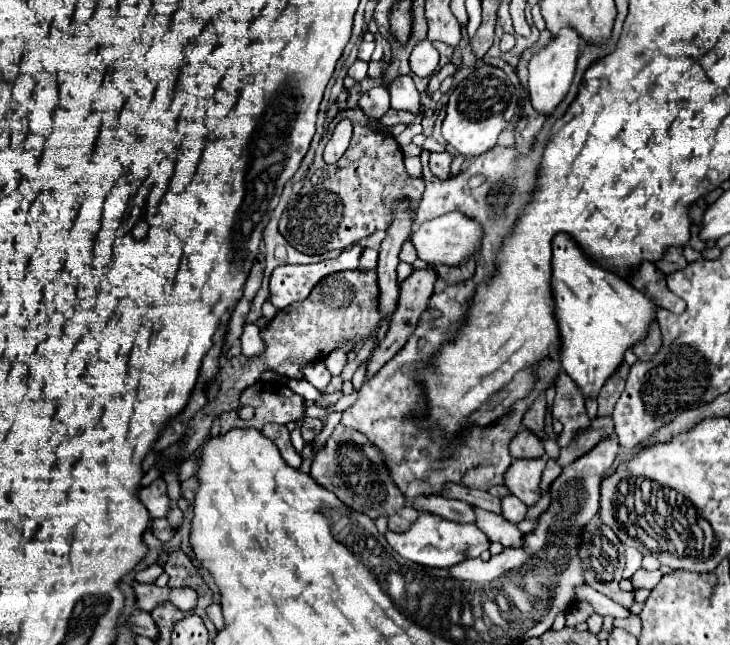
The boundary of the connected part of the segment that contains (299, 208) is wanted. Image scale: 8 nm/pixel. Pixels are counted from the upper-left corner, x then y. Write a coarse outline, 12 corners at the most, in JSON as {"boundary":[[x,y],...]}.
{"boundary":[[358,106],[348,150],[316,158],[280,218],[304,254],[344,250],[392,222],[424,180]]}

